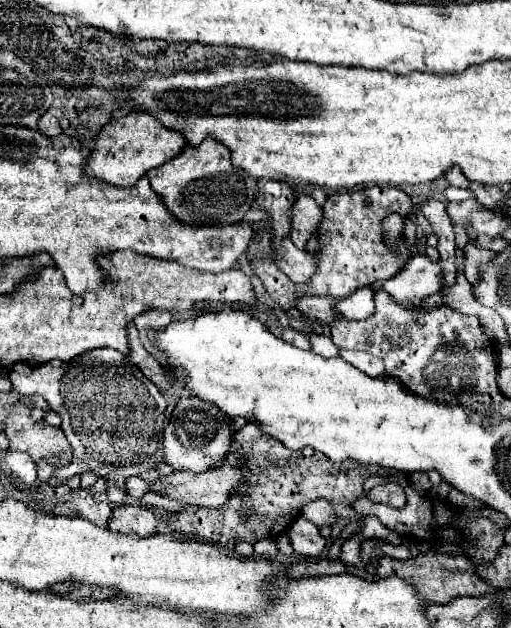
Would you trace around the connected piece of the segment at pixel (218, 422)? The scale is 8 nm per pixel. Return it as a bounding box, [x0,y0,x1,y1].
[163,398,237,472]

